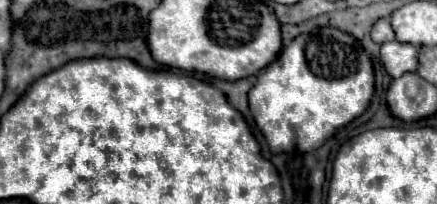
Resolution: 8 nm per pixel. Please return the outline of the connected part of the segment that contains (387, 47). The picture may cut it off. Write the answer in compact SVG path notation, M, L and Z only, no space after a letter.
M382 43L380 57L390 77L402 77L404 73L418 69L418 49L410 43Z

